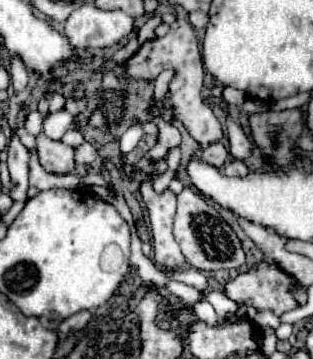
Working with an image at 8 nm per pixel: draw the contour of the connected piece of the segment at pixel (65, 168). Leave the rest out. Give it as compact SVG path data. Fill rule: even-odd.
M40 133L36 143L40 165L50 173L70 173L74 171L74 149L62 141L52 141Z

